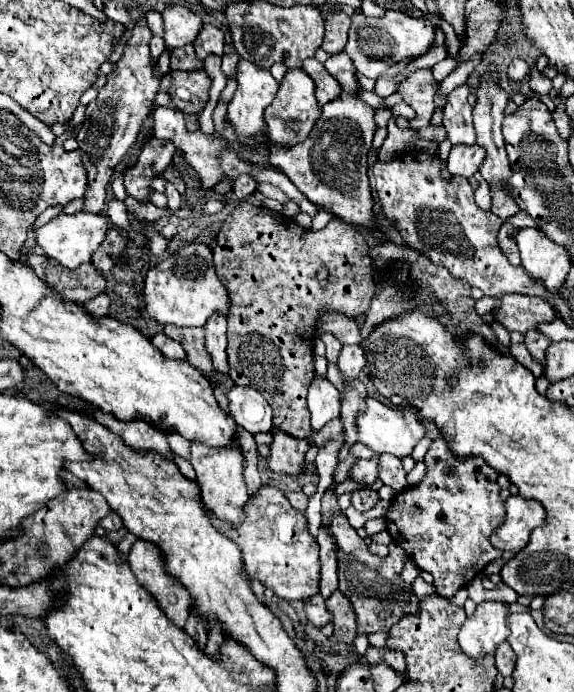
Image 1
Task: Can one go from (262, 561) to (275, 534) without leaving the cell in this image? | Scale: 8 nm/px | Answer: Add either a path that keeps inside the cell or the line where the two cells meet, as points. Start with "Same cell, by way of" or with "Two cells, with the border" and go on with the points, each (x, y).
Same cell, by way of (271, 548)

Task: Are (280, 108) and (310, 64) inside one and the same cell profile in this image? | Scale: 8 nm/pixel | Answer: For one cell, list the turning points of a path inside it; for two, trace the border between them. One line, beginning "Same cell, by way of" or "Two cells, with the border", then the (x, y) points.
Two cells, with the border (302, 68), (316, 85), (315, 97), (321, 108)

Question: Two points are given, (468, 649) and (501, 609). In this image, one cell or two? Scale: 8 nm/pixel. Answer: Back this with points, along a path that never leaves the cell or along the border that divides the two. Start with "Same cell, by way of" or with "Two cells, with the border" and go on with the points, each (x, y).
Same cell, by way of (471, 643), (485, 630)

